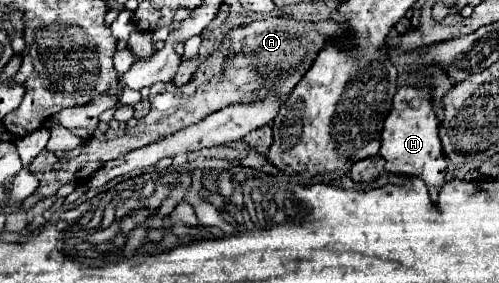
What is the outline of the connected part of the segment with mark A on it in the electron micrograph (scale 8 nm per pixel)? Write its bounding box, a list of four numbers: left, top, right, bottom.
[31,17,347,199]

